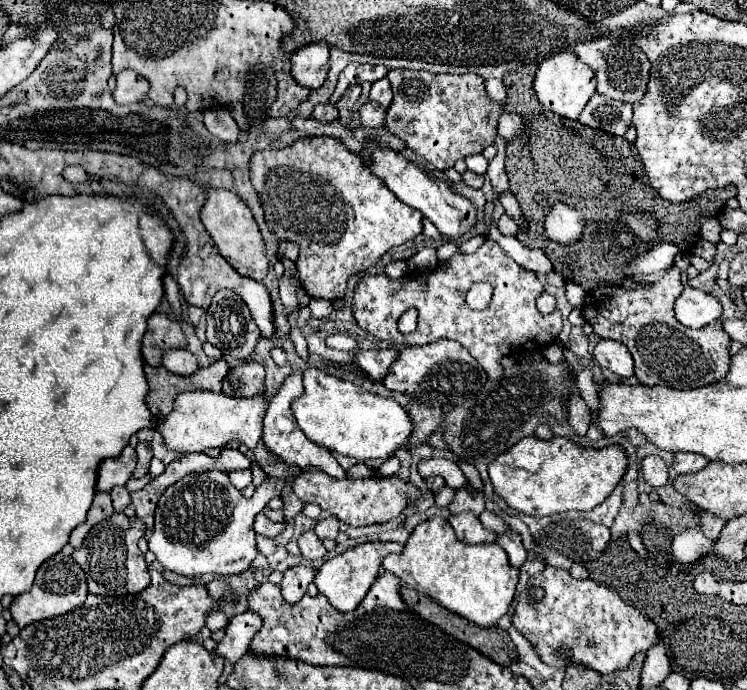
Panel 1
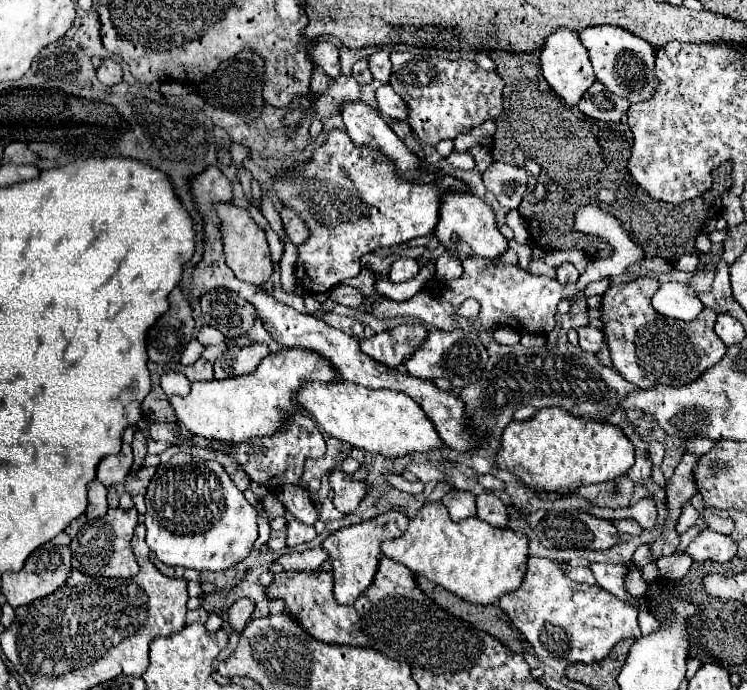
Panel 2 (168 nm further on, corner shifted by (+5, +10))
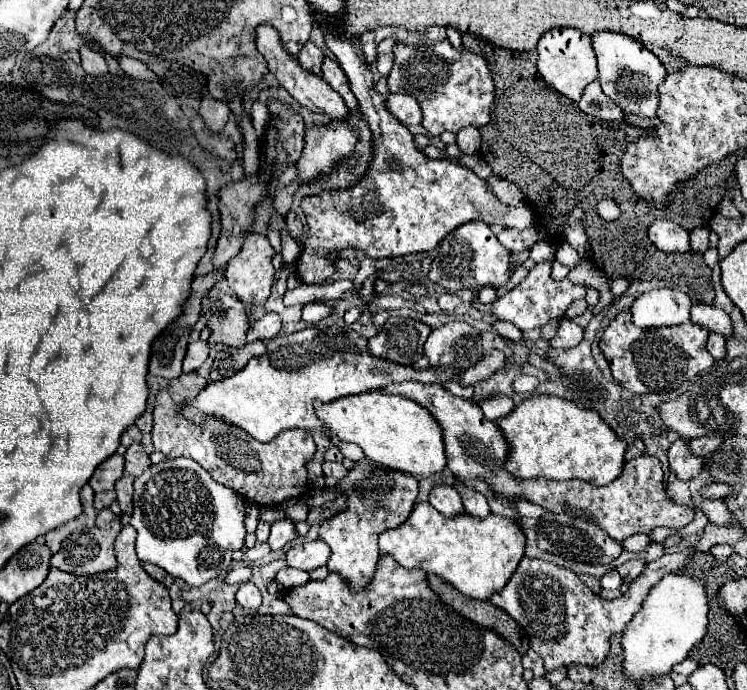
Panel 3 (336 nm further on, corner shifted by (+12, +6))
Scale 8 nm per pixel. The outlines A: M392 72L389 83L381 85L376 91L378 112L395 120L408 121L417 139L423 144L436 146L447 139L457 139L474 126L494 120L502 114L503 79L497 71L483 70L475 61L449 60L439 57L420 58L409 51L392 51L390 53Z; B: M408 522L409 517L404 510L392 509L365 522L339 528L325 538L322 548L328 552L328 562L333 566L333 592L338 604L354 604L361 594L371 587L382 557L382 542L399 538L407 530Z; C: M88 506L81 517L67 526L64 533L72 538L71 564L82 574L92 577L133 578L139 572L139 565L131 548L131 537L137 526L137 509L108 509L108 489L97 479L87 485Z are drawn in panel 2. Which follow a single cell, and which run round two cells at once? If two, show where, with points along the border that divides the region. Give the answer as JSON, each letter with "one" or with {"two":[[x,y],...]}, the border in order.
{"A":{"two":[[389,83],[390,87],[406,103],[409,111],[408,120]]},"B":"one","C":{"two":[[108,509],[100,517],[88,520],[72,539]]}}

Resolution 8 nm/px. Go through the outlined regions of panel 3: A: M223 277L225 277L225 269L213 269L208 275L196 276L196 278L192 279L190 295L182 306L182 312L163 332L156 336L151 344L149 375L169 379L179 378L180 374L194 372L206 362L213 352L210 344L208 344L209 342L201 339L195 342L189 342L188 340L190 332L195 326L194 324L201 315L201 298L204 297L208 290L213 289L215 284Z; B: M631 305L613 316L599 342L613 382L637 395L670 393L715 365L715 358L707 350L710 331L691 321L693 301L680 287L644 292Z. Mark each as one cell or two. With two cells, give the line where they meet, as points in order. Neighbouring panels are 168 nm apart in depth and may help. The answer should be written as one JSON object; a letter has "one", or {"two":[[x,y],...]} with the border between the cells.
{"A":{"two":[[189,342],[181,363],[183,372]]},"B":{"two":[[631,308],[631,320],[640,327],[667,326],[690,321]]}}

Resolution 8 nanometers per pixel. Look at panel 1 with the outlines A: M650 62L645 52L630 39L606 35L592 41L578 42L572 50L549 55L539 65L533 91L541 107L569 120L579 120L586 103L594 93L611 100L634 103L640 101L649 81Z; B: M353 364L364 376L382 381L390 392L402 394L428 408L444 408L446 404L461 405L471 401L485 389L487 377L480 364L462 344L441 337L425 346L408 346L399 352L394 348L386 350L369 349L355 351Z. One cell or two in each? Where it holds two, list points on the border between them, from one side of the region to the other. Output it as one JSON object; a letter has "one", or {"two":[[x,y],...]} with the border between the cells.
{"A":{"two":[[572,49],[575,55],[593,72],[596,80],[596,92]]},"B":{"two":[[398,352],[387,369],[386,374],[380,380]]}}

